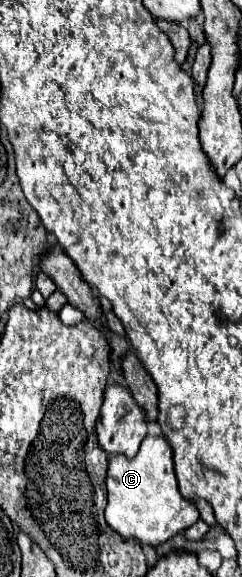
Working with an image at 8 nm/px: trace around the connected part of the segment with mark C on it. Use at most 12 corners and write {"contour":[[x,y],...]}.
{"contour":[[147,436],[111,456],[107,524],[159,546],[199,518],[173,452]]}

